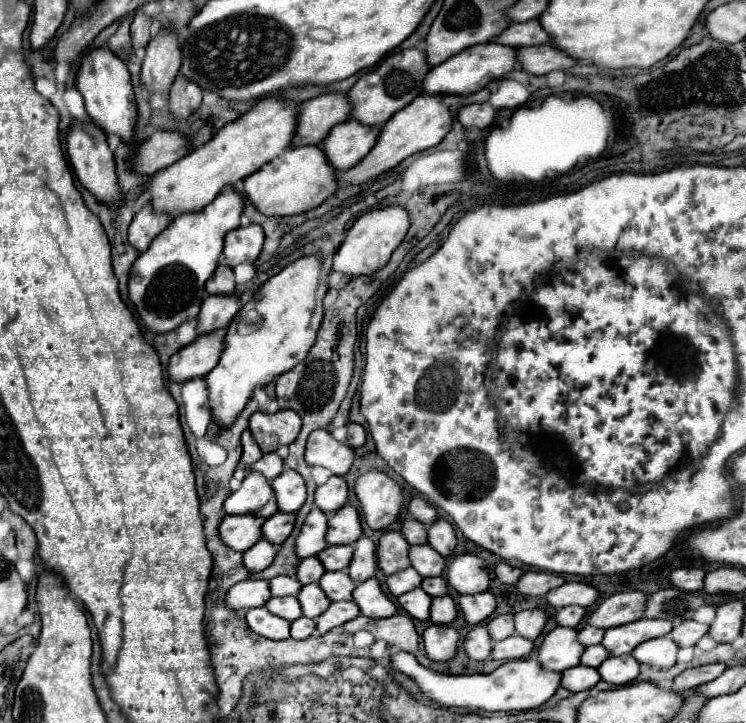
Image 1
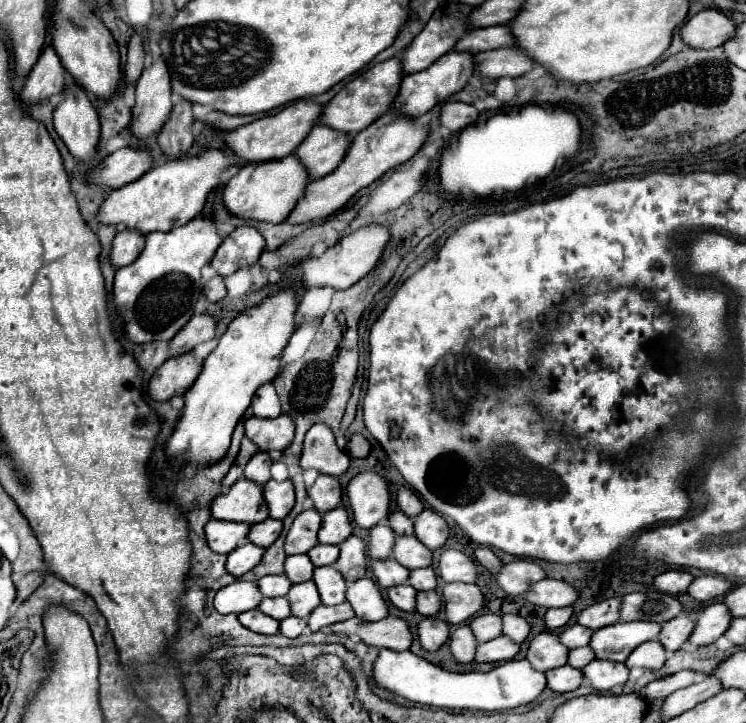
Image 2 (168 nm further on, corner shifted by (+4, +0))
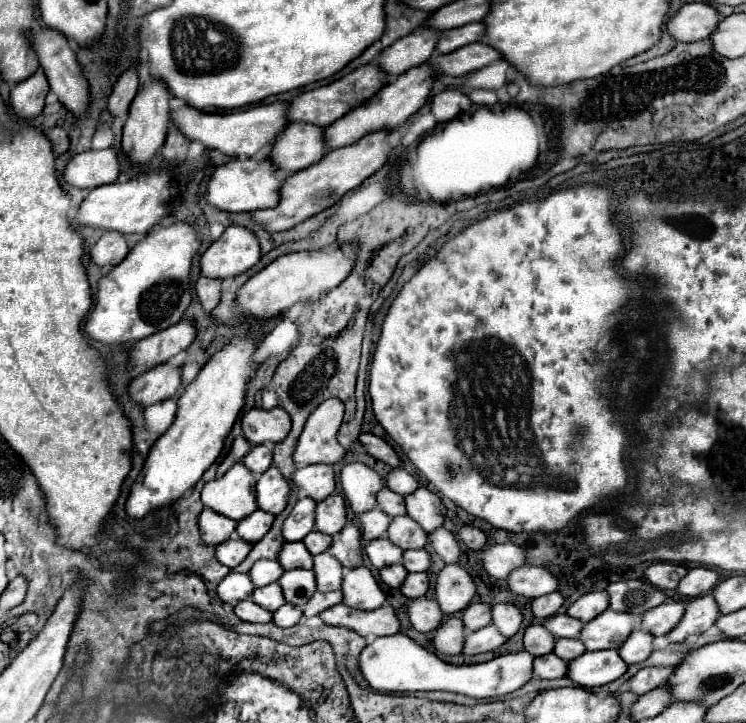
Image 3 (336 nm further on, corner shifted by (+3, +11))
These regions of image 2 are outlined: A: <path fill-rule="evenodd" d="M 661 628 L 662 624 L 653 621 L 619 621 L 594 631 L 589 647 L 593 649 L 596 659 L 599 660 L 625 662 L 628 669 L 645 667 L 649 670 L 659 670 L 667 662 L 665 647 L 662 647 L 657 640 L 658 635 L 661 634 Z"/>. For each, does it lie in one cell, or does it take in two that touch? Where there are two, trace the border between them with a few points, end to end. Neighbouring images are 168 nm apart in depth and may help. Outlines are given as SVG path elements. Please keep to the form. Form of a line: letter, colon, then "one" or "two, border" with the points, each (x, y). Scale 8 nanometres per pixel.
A: two, border (656, 640), (652, 639), (641, 642), (624, 661)

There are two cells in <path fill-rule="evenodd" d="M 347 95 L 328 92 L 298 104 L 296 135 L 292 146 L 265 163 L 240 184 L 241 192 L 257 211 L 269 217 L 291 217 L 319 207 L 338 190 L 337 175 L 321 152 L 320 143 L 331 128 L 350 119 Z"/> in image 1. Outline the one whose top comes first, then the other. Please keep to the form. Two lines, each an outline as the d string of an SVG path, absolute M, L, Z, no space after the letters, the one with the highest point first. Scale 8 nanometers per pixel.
M328 92L298 104L296 135L292 148L320 145L331 128L350 119L347 95Z
M320 145L287 149L265 163L240 184L241 192L257 211L269 217L291 217L319 207L338 190L337 175Z

